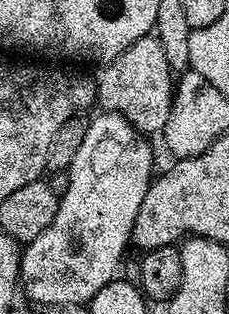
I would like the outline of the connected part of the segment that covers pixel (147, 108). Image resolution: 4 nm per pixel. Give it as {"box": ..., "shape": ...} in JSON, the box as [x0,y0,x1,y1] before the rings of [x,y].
{"box":[96,37,176,136],"shape":[[[158,37],[136,40],[136,44],[124,48],[116,60],[105,63],[101,70],[102,75],[96,78],[96,102],[103,111],[122,114],[147,136],[164,130],[173,107],[176,74],[170,69],[168,56],[164,56],[164,44],[160,44]]]}

